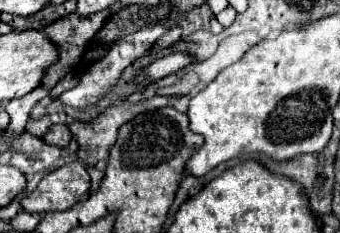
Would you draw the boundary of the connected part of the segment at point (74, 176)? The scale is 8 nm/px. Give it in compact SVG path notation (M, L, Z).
M73 161L45 175L37 189L21 199L21 205L29 213L67 211L89 191L89 187L87 167Z

